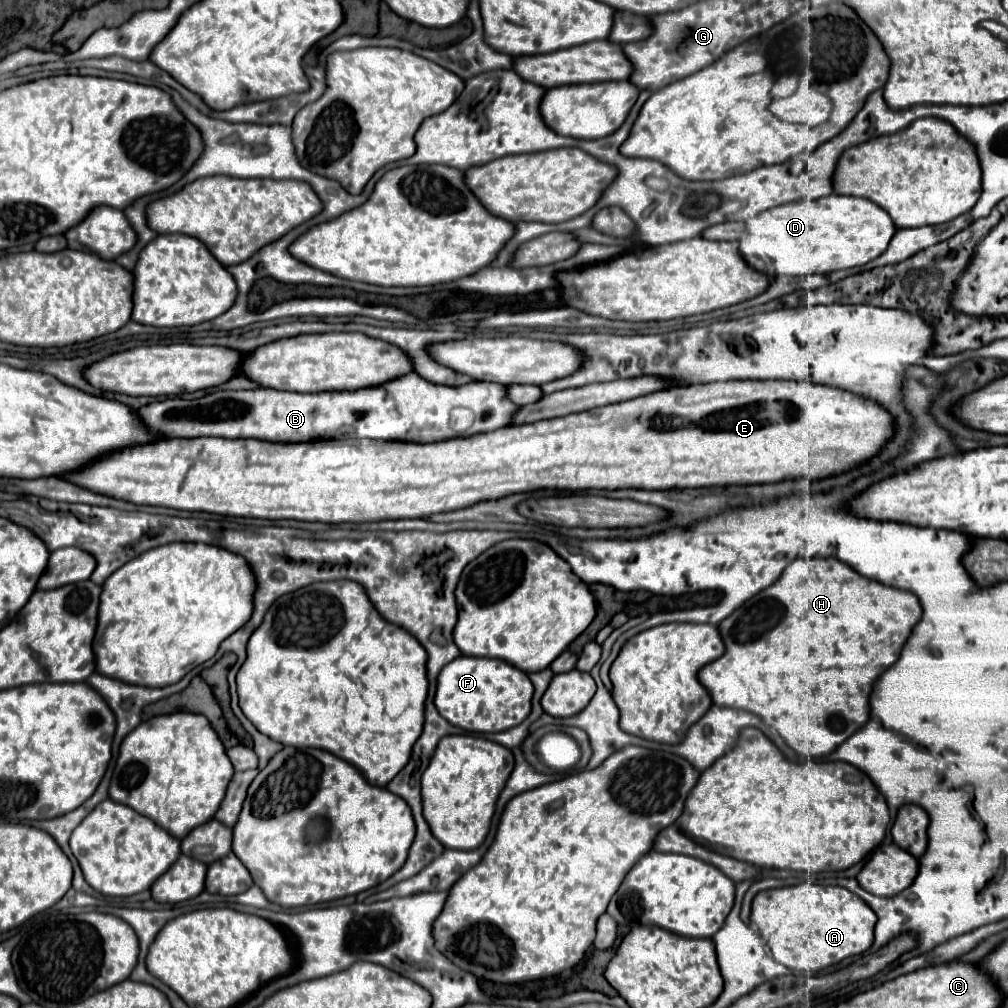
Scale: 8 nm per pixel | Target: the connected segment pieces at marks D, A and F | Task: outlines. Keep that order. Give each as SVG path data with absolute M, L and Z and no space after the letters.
M828 195L822 199L800 199L746 221L746 237L740 239L740 253L756 269L778 275L828 275L838 269L866 265L880 257L896 233L892 217L870 199Z
M805 881L794 887L762 891L752 901L750 919L768 943L772 957L788 969L818 973L846 957L860 955L874 941L876 913L844 887L822 887Z
M462 655L440 671L434 705L444 719L464 731L496 733L520 725L530 715L532 693L534 687L524 671L500 659Z

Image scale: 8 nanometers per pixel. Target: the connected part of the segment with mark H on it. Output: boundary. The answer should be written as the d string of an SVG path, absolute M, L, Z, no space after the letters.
M834 557L796 559L774 585L748 599L720 623L726 653L708 663L698 677L716 705L752 711L768 727L774 727L796 753L824 757L868 721L870 691L882 671L898 661L902 645L920 617L920 601L910 591L870 581Z

